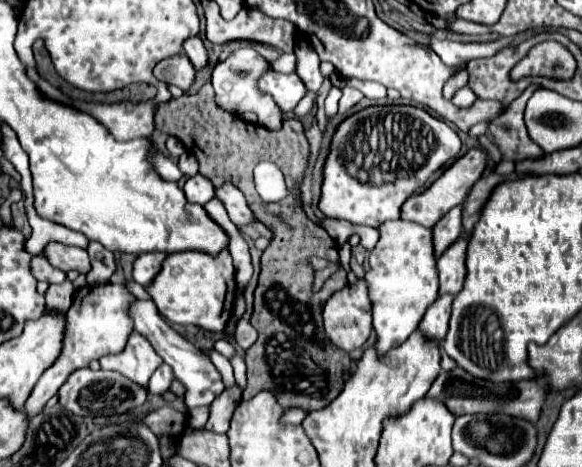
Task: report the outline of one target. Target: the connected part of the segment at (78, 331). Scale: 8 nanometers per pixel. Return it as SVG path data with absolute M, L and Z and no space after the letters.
M105 283L105 285L87 285L77 289L73 297L73 305L67 311L67 337L63 345L63 353L57 357L55 365L43 373L35 389L31 391L25 411L29 417L35 417L45 403L59 391L59 387L67 381L67 377L81 367L87 367L91 361L101 359L103 355L115 355L121 353L127 345L127 339L133 331L133 319L129 315L131 305L135 303L135 295L127 291L127 287L117 283Z

